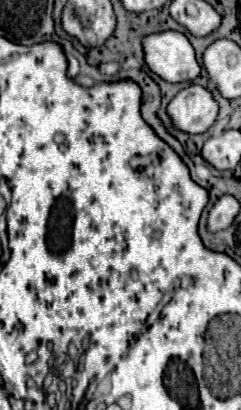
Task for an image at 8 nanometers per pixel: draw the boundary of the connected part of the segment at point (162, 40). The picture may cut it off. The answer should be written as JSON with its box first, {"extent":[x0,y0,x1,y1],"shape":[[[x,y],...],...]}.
{"extent":[144,31,202,83],"shape":[[[180,31],[148,35],[144,39],[144,59],[156,75],[170,83],[192,81],[202,71],[192,43]]]}

